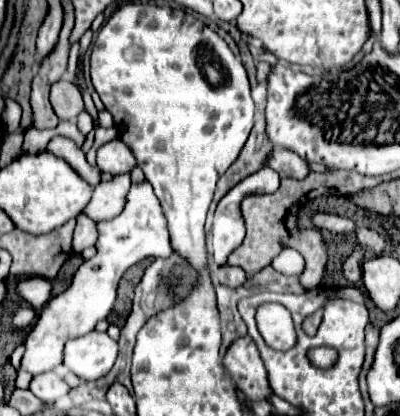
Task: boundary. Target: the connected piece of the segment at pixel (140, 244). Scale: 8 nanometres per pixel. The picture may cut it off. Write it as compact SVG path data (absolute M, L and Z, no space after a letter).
M148 180L130 184L124 210L118 214L118 218L122 218L122 226L118 228L108 228L110 226L108 220L96 224L98 228L98 240L94 244L96 256L86 260L76 270L68 290L52 298L42 308L36 326L26 336L26 352L20 360L20 370L26 370L30 374L40 374L40 372L48 372L56 368L62 362L62 350L64 350L66 340L70 336L84 336L96 326L98 320L104 320L110 314L114 300L116 300L118 282L130 266L150 256L162 258L162 256L172 254L164 212Z

